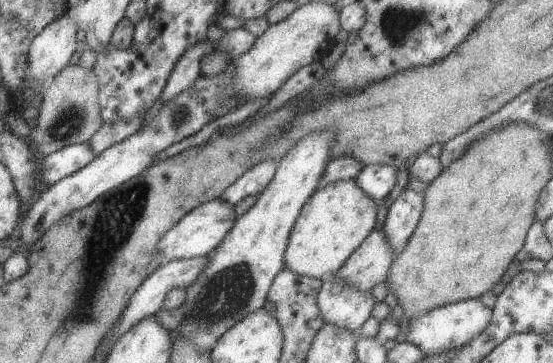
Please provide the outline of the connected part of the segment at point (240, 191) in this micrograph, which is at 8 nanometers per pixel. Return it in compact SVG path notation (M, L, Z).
M267 158L256 163L251 169L240 175L229 187L226 187L217 198L220 202L234 207L240 200L248 196L257 196L262 193L266 185L273 179L278 161Z

